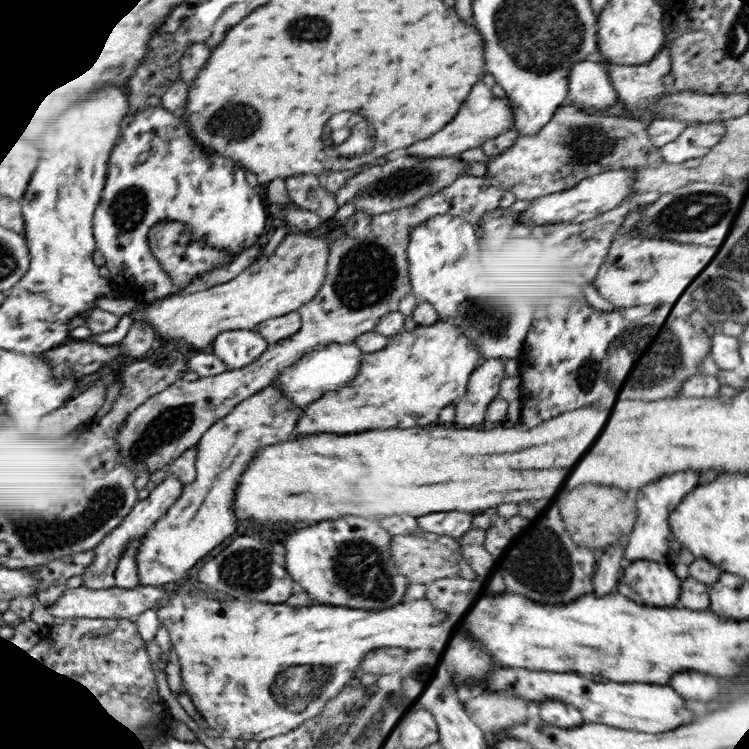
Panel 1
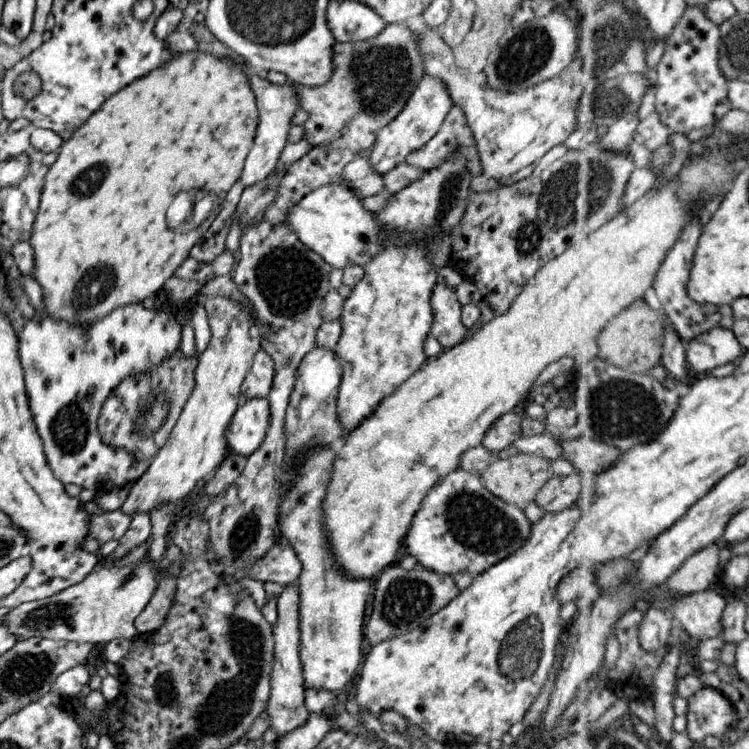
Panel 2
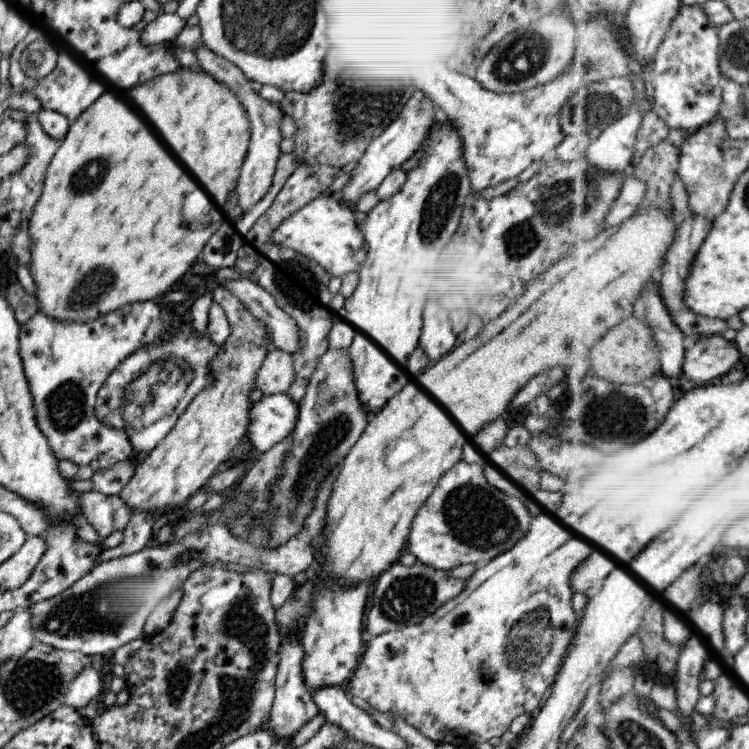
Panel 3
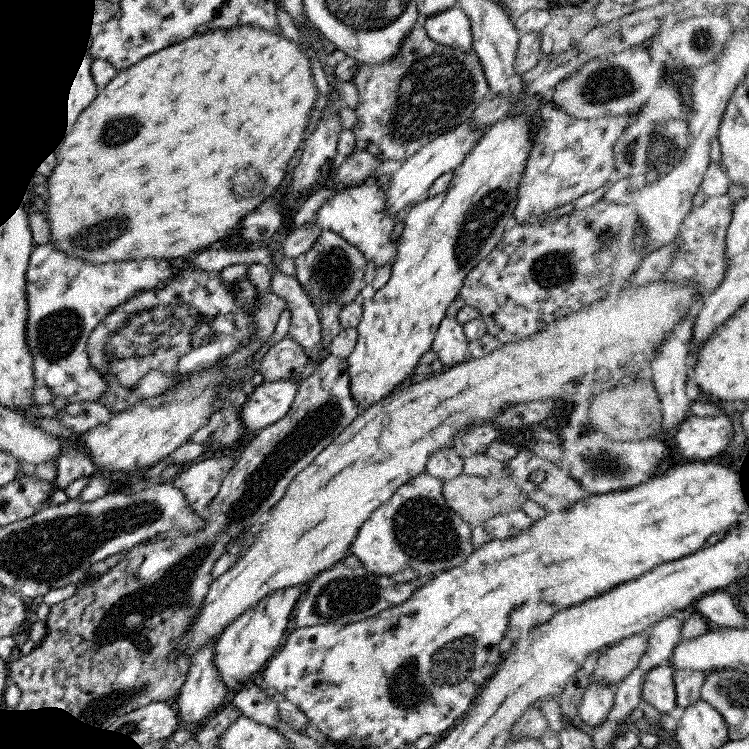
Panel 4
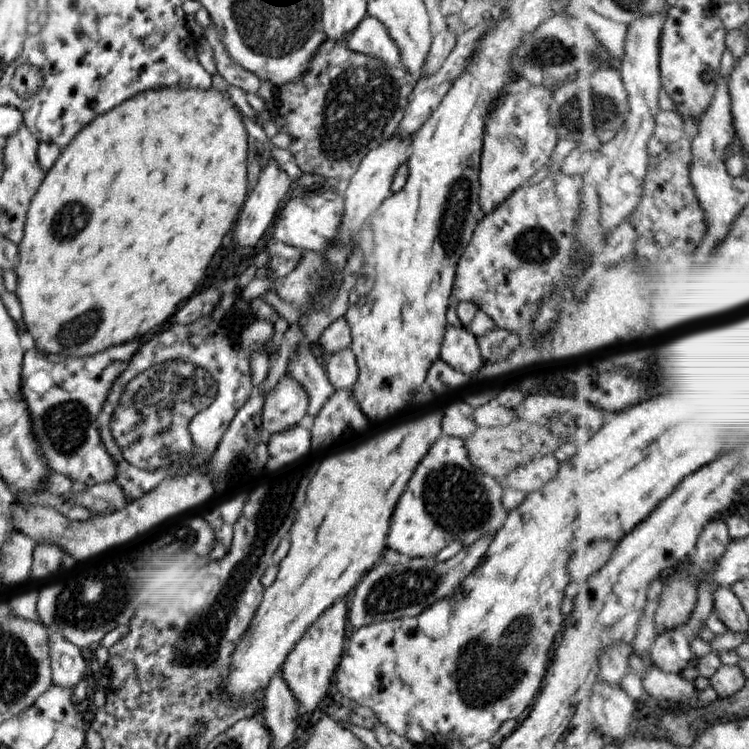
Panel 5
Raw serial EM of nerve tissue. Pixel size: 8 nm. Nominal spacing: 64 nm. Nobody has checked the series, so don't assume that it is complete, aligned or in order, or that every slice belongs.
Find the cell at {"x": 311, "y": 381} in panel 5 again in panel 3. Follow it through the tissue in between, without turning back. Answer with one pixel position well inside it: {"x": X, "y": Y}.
{"x": 283, "y": 333}

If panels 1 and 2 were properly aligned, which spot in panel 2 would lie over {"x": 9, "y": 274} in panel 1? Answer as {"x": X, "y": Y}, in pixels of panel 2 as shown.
{"x": 13, "y": 548}

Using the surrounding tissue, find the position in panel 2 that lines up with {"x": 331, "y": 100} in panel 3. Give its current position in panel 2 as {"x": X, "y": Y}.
{"x": 336, "y": 89}

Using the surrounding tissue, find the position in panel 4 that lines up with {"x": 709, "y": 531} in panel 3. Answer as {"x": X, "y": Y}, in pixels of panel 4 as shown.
{"x": 676, "y": 596}

